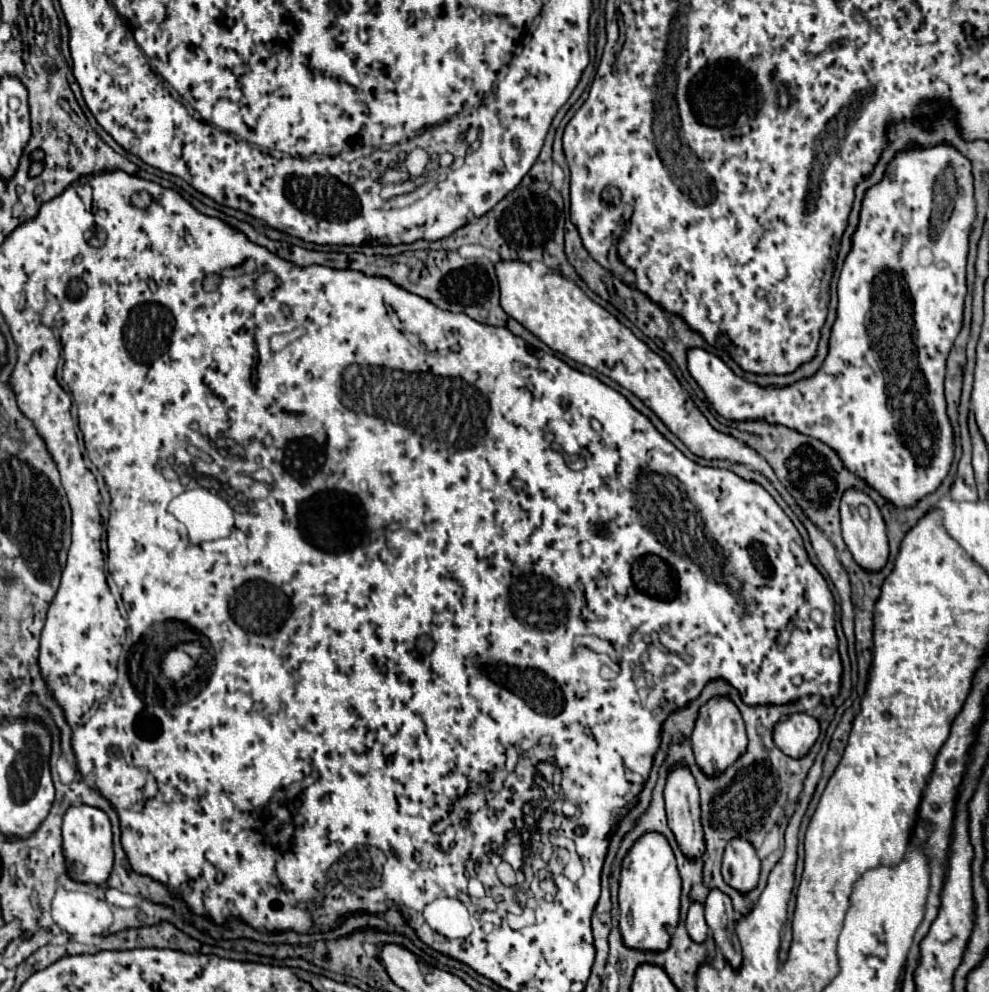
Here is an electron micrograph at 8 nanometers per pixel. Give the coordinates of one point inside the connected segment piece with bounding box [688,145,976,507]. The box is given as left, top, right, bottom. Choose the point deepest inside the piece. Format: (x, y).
(865, 402)

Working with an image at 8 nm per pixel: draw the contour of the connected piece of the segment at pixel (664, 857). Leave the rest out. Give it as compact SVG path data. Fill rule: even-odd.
M648 833L640 837L622 865L620 877L620 933L628 949L636 951L666 951L670 945L670 929L680 921L680 875L676 859L666 837Z

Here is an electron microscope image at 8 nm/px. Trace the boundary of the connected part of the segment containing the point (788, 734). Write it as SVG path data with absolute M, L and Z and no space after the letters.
M796 713L786 721L778 721L774 729L774 741L782 753L792 759L804 757L820 735L818 721L806 713Z

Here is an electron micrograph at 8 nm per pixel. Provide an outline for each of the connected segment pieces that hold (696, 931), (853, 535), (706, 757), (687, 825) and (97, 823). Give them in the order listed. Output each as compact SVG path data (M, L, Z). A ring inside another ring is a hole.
M692 903L690 911L688 911L688 919L686 919L686 929L688 935L694 943L704 943L708 937L708 925L704 919L704 907L700 903Z
M848 489L842 497L842 505L840 505L840 515L842 515L842 537L844 537L844 543L846 547L850 549L850 553L854 555L854 561L864 569L864 571L870 571L870 573L876 573L876 571L882 571L886 561L888 561L888 555L890 555L890 549L888 549L888 537L886 537L886 525L884 525L884 519L882 519L882 513L880 509L876 507L876 503L856 491L856 489ZM860 505L866 505L870 509L870 521L864 521L858 513L858 507Z
M716 697L716 699L708 701L700 711L694 733L692 733L692 751L694 751L696 763L704 771L704 775L712 777L712 775L728 769L738 757L744 755L746 745L748 745L748 737L746 737L744 721L742 721L736 705L732 705L732 701L726 697Z
M682 765L672 767L668 779L666 779L666 789L664 789L664 799L666 799L666 815L668 815L668 827L672 829L676 843L680 851L684 853L686 859L700 859L706 851L704 845L704 829L700 823L700 795L696 789L696 781L688 769Z
M74 805L72 809L68 809L62 823L62 849L70 879L78 883L94 883L94 885L106 883L114 863L112 829L106 813L100 809L92 809L88 805Z

